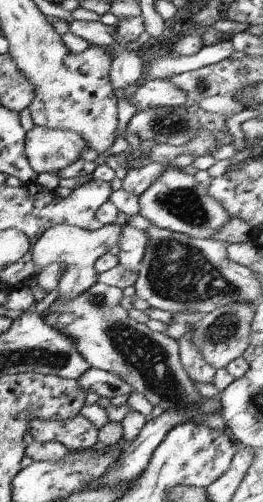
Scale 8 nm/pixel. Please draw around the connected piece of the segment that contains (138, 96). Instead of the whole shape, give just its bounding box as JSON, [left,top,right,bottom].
[125,79,187,112]

